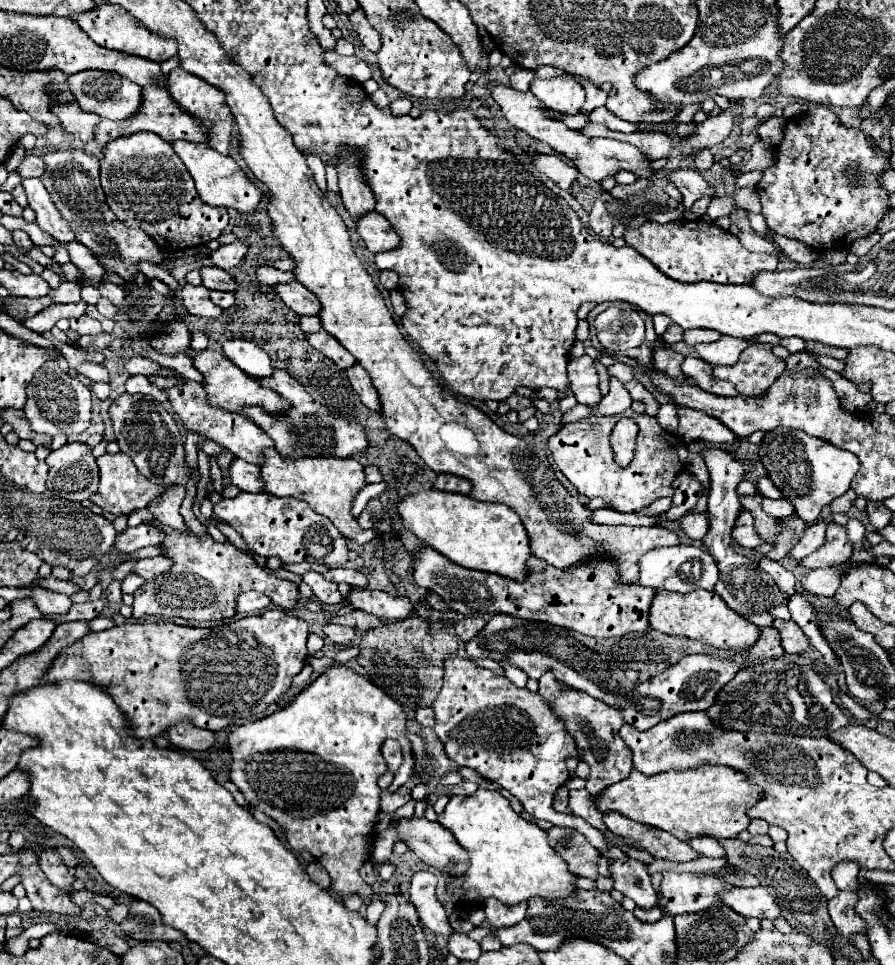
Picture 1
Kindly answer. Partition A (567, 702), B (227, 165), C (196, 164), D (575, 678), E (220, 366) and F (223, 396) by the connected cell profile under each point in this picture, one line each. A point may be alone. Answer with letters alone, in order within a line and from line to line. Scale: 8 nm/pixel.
A
B C
D
E F

